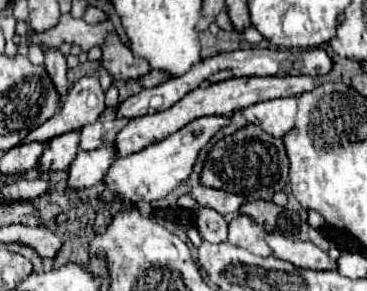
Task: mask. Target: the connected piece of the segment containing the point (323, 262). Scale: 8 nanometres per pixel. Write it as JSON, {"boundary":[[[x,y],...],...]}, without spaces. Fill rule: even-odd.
{"boundary":[[[268,234],[266,240],[270,242],[270,248],[276,258],[288,260],[298,268],[336,270],[336,260],[332,260],[324,250],[320,250],[312,242],[296,242],[280,234]]]}

